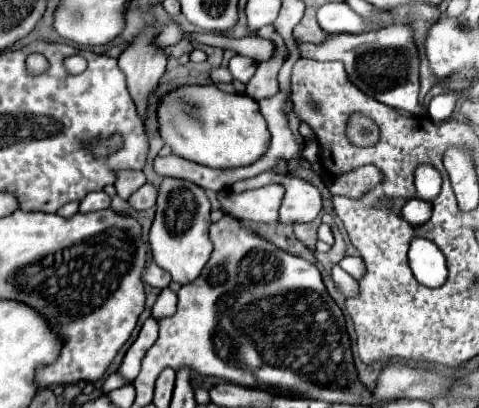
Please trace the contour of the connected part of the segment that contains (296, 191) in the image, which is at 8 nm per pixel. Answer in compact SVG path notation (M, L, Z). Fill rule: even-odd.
M263 171L251 179L237 181L231 185L235 193L265 187L269 183L281 183L285 187L283 205L279 209L279 219L283 223L311 223L321 213L321 193L309 181L293 179L289 175L277 175L273 171Z

